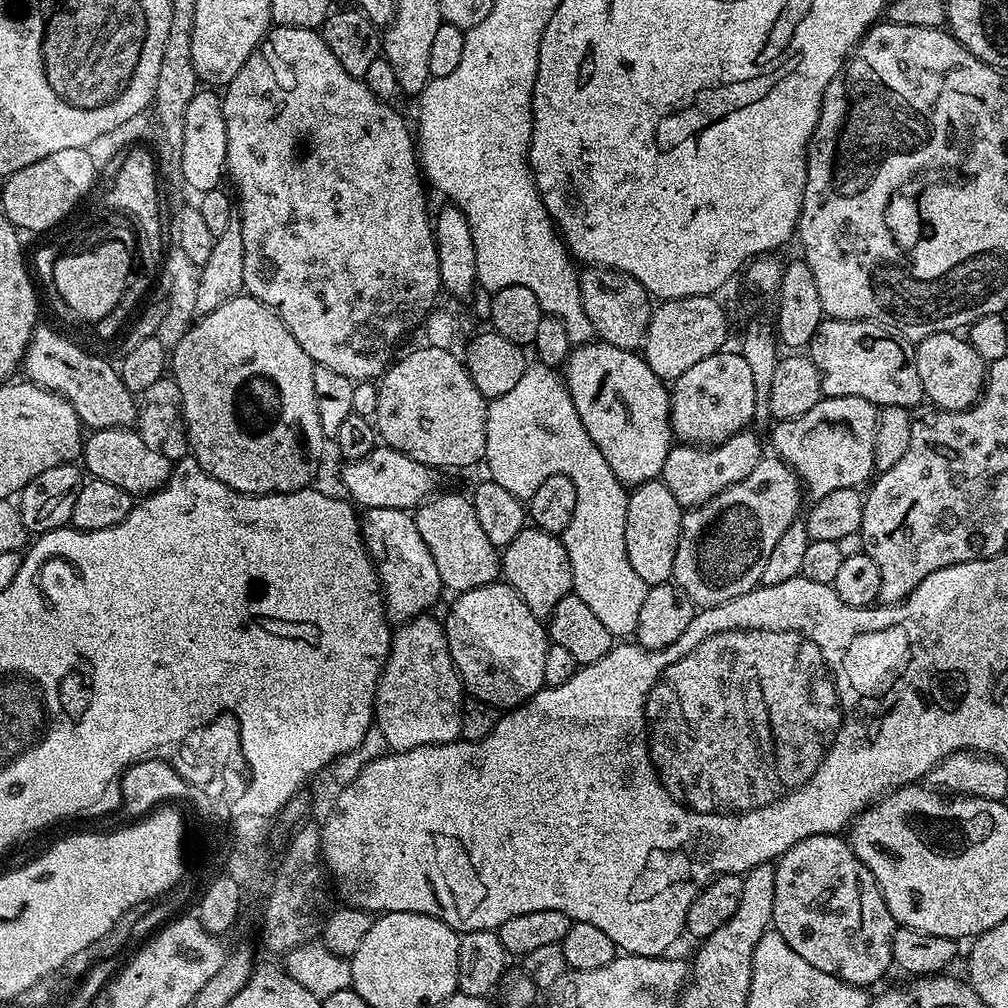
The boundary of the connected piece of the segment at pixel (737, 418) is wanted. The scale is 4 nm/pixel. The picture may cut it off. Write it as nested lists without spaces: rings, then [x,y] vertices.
[[[721,350],[710,358],[702,358],[695,366],[690,366],[670,384],[670,418],[672,435],[684,446],[715,446],[734,434],[745,431],[753,423],[754,416],[754,378],[750,366],[739,351]]]

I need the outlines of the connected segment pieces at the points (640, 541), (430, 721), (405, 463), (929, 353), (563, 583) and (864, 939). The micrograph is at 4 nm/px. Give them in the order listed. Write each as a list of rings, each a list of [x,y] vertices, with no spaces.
[[[657,478],[645,484],[635,485],[628,494],[628,509],[624,523],[624,541],[630,566],[646,585],[666,584],[672,580],[674,554],[678,550],[678,538],[684,512],[678,498],[670,494],[663,480]]]
[[[432,614],[415,616],[412,620],[399,625],[393,631],[392,645],[386,666],[380,671],[380,681],[376,687],[375,727],[382,732],[389,749],[393,752],[409,752],[418,746],[449,744],[460,739],[460,708],[466,693],[456,673],[456,663],[452,661],[444,625]]]
[[[377,446],[370,454],[347,461],[341,470],[341,478],[351,503],[364,510],[415,510],[441,487],[440,476],[437,469],[422,462],[414,462],[414,458],[387,446]]]
[[[935,332],[919,341],[915,350],[918,378],[922,378],[925,397],[935,407],[961,412],[979,400],[980,393],[984,391],[986,361],[963,335],[956,332]]]
[[[535,526],[524,527],[514,542],[502,549],[502,576],[533,614],[541,618],[551,617],[558,602],[572,592],[570,558],[563,539],[557,533]]]
[[[840,834],[802,838],[774,864],[774,910],[771,927],[810,966],[847,984],[873,986],[892,963],[892,939],[897,922],[882,898],[882,890]]]

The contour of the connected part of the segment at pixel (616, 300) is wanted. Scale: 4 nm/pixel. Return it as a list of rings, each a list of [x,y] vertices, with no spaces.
[[[588,266],[579,273],[582,306],[590,318],[593,333],[603,343],[636,352],[643,345],[644,335],[654,311],[653,297],[640,285],[640,280],[616,268]]]

